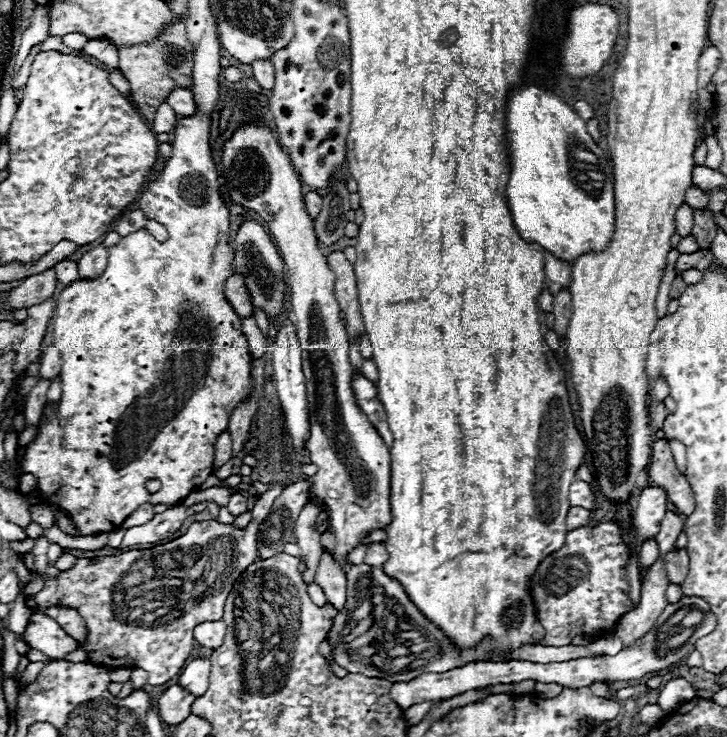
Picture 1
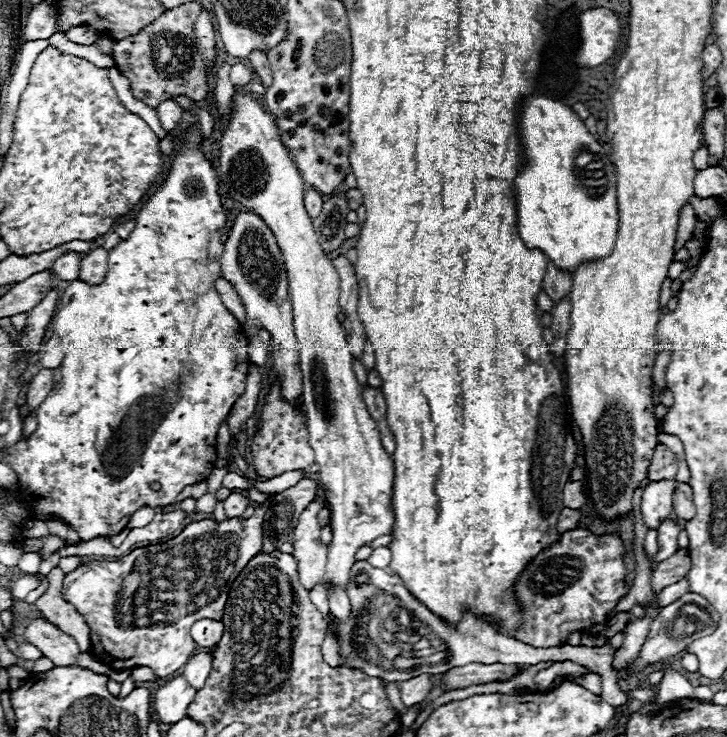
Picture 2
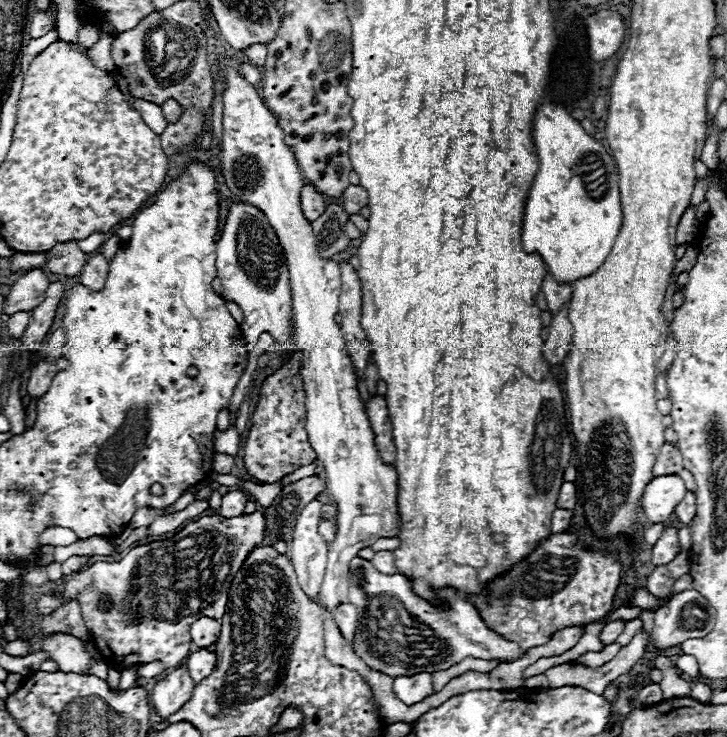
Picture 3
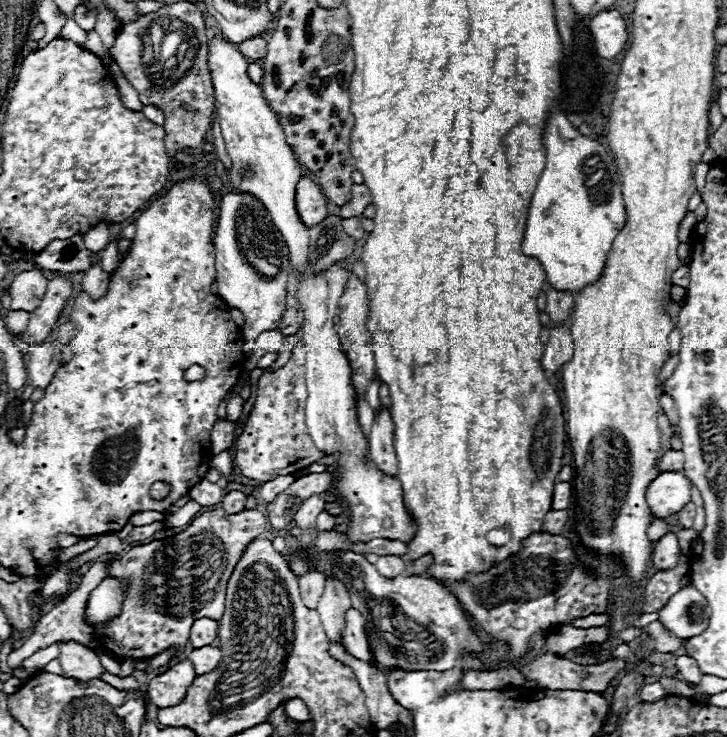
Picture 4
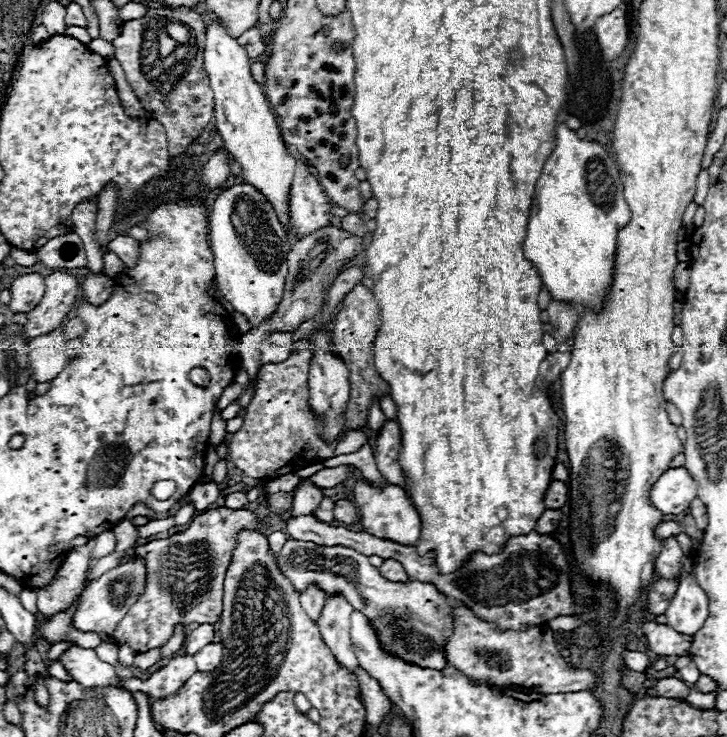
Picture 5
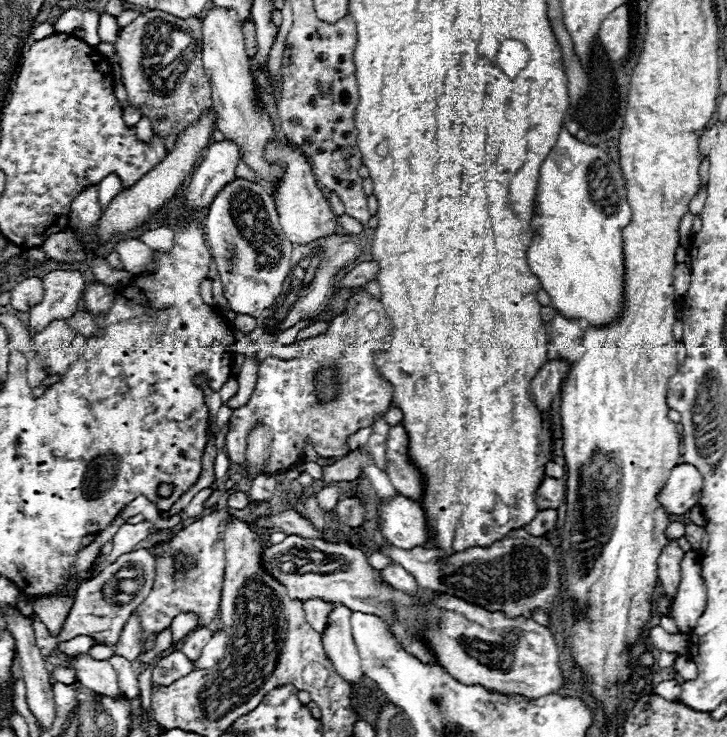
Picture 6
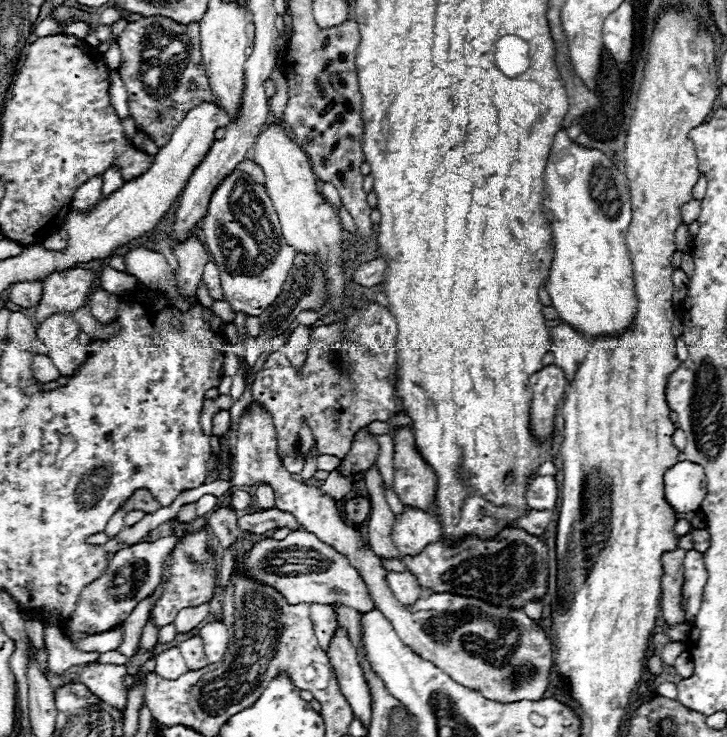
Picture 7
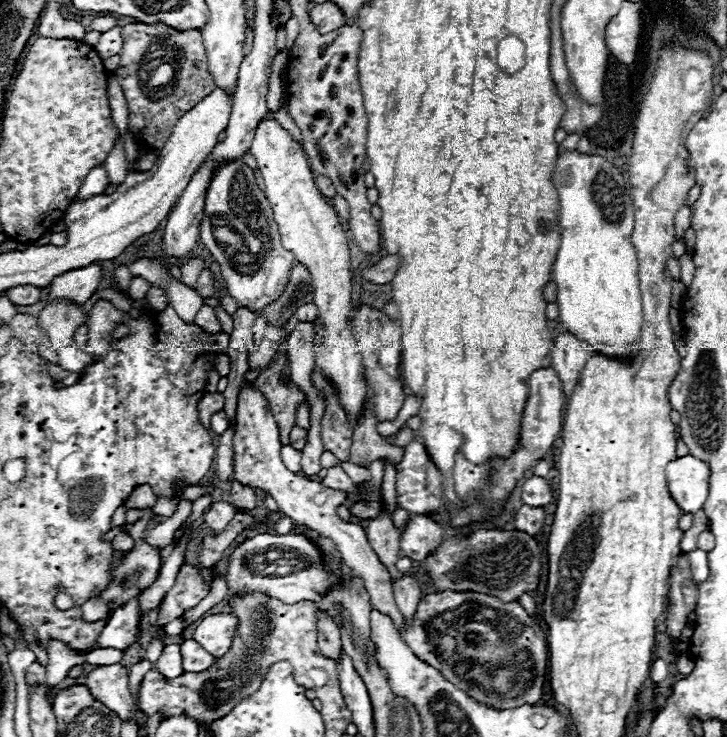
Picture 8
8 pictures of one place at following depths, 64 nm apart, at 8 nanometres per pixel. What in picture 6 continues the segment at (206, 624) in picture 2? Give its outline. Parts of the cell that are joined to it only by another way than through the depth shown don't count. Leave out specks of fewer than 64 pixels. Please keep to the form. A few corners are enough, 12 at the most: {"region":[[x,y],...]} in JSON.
{"region":[[208,628],[190,632],[180,646],[184,656],[196,664],[204,644],[210,640]]}

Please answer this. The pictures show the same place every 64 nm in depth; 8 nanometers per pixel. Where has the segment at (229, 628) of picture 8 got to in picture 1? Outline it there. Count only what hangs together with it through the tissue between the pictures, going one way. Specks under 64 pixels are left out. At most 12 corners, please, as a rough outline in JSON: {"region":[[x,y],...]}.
{"region":[[194,658],[182,668],[178,682],[194,696],[208,688],[210,660]]}

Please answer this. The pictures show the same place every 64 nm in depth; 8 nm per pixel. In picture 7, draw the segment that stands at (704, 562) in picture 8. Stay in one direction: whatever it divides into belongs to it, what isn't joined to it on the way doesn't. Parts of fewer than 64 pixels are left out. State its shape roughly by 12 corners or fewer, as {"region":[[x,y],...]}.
{"region":[[702,552],[684,558],[686,622],[700,610],[706,566]]}

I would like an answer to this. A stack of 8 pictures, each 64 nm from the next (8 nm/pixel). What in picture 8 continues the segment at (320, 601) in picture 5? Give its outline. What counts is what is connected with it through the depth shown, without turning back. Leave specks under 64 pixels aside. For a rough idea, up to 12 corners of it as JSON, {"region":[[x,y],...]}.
{"region":[[326,612],[318,616],[318,646],[336,662],[340,630]]}

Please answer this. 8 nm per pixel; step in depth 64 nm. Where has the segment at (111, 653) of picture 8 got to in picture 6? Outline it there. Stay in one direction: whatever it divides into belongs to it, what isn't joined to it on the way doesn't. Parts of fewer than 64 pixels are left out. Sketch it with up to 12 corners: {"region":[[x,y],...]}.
{"region":[[122,656],[108,662],[118,670],[120,688],[128,698],[140,694],[132,662]]}

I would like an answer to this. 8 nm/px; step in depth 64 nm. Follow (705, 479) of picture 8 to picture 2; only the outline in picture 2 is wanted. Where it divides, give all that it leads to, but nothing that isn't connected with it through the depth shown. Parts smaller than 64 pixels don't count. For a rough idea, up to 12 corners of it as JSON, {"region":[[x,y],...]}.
{"region":[[676,480],[650,482],[642,492],[642,516],[658,528],[672,514]]}

